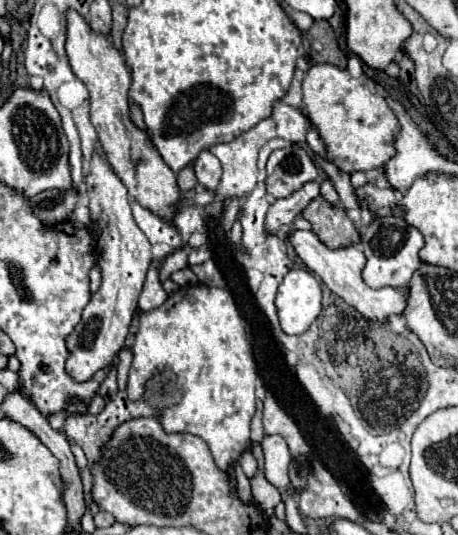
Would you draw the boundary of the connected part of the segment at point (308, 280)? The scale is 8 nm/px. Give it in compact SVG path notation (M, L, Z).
M292 268L276 294L278 320L286 334L304 334L318 318L322 290L316 278L302 268Z

